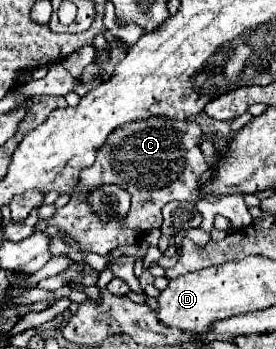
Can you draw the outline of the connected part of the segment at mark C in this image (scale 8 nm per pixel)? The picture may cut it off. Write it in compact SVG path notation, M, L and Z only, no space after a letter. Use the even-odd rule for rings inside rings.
M148 118L116 128L106 144L98 150L96 162L82 170L78 184L72 190L72 200L54 212L46 222L40 220L34 232L44 232L48 226L66 232L80 244L84 252L108 256L120 246L134 244L146 230L162 226L162 206L172 200L204 200L202 184L208 180L208 162L200 150L202 130L194 122L176 122L170 118ZM102 184L118 184L132 196L130 212L118 220L102 220L88 204L88 194Z

